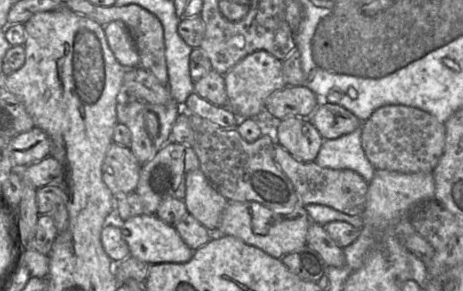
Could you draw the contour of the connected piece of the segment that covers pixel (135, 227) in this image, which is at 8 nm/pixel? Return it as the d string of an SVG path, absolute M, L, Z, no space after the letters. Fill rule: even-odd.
M143 214L131 217L123 222L121 231L129 246L130 255L150 265L186 263L195 252L184 242L174 226L162 221L156 215Z

